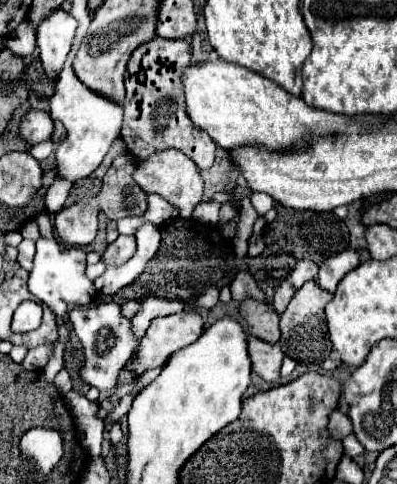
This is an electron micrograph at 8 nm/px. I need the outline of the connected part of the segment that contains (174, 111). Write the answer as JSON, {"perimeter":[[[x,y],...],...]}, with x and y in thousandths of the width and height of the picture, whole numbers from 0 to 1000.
{"perimeter":[[[390,76],[335,105],[315,151],[315,246],[305,283],[325,316],[345,329],[365,329],[411,308],[451,308],[496,341],[501,353],[516,353],[537,341],[547,300],[516,271],[486,262],[476,242],[466,242],[466,221],[456,209],[456,143],[466,143],[476,130],[481,110],[466,85]]]}

